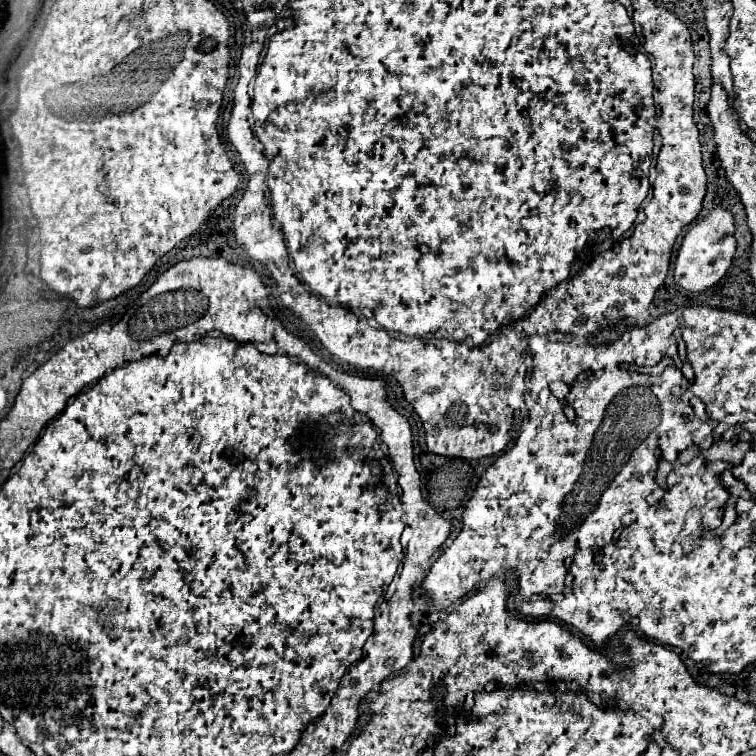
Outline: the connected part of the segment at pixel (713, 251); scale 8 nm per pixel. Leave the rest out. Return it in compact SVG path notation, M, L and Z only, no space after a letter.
M718 206L704 220L692 224L692 228L686 232L674 262L674 282L686 292L704 292L728 272L734 252L736 252L734 218L730 212Z

